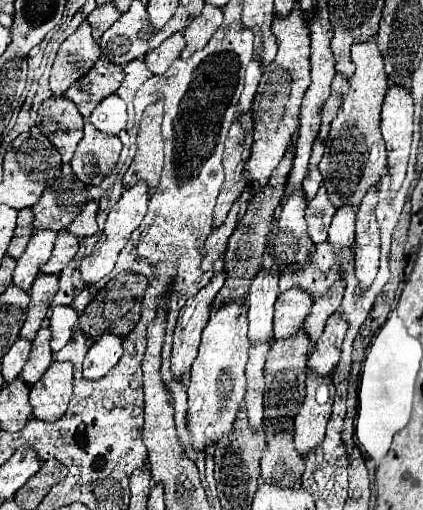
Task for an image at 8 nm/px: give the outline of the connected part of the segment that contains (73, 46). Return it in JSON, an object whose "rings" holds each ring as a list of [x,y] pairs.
{"rings":[[[82,22],[80,28],[68,36],[56,54],[50,72],[50,90],[62,96],[78,78],[82,78],[100,58],[100,44],[90,34],[90,24]]]}

